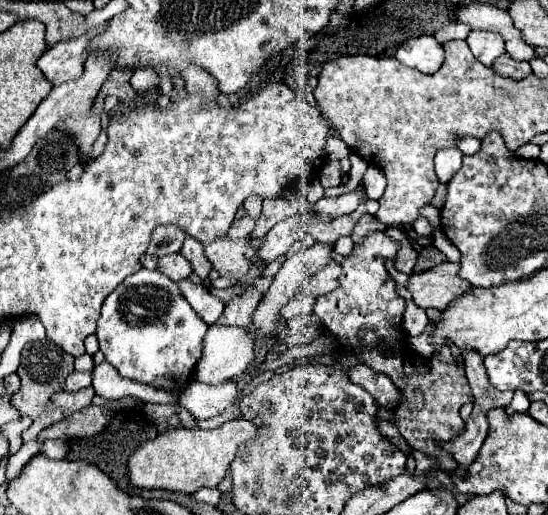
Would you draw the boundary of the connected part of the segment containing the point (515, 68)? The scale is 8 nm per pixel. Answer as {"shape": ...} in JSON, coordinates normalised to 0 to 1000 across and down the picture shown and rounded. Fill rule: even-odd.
{"shape":[[[923,101],[912,113],[905,113],[905,120],[898,124],[898,132],[909,144],[920,144],[927,151],[956,151],[956,148],[964,148],[964,140],[971,140],[971,132],[967,132],[964,120],[934,117],[934,109],[923,105]]]}

